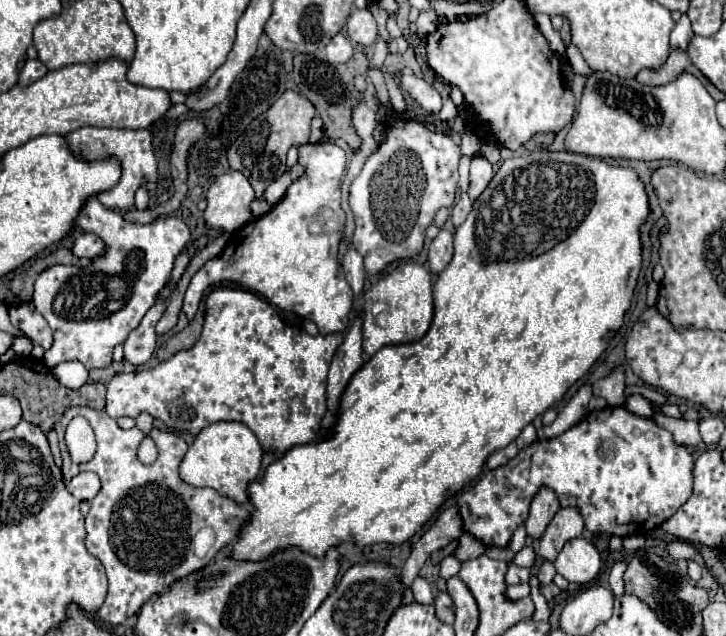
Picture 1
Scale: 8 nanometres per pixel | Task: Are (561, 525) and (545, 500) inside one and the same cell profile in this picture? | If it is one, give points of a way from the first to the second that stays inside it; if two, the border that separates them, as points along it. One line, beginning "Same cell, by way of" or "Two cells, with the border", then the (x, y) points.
Two cells, with the border (540, 540), (544, 535), (545, 529), (547, 529), (547, 525), (551, 523), (555, 513), (560, 508)

